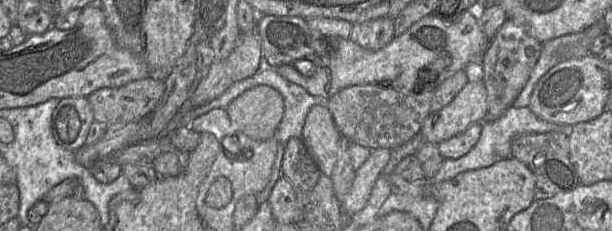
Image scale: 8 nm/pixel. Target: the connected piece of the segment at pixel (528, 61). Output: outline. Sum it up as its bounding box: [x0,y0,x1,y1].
[482,19,542,121]

